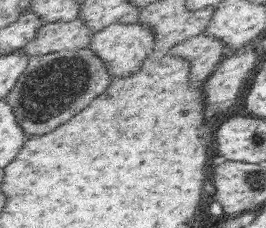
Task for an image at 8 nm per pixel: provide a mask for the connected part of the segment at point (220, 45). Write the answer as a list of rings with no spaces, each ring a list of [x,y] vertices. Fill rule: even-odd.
[[[200,33],[186,38],[169,50],[173,55],[181,55],[191,60],[191,74],[197,84],[205,84],[215,72],[218,64],[231,50],[225,39]]]

